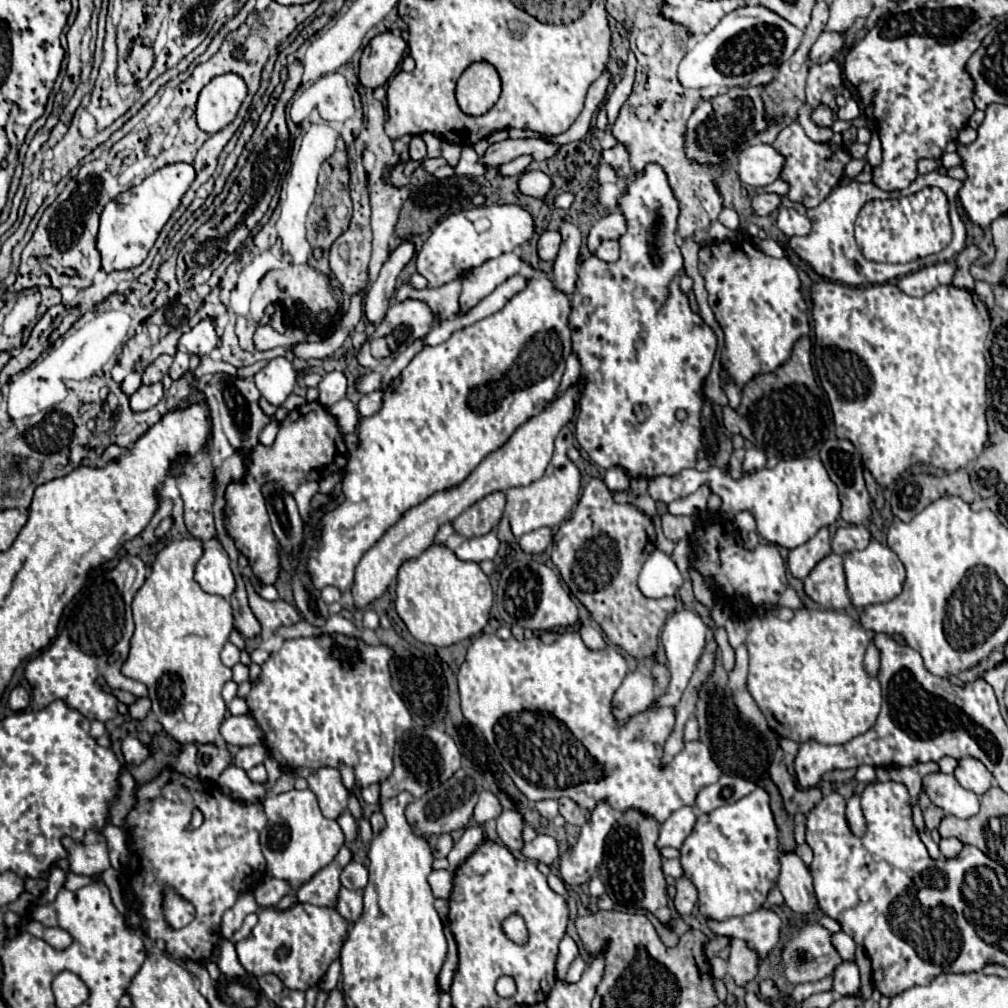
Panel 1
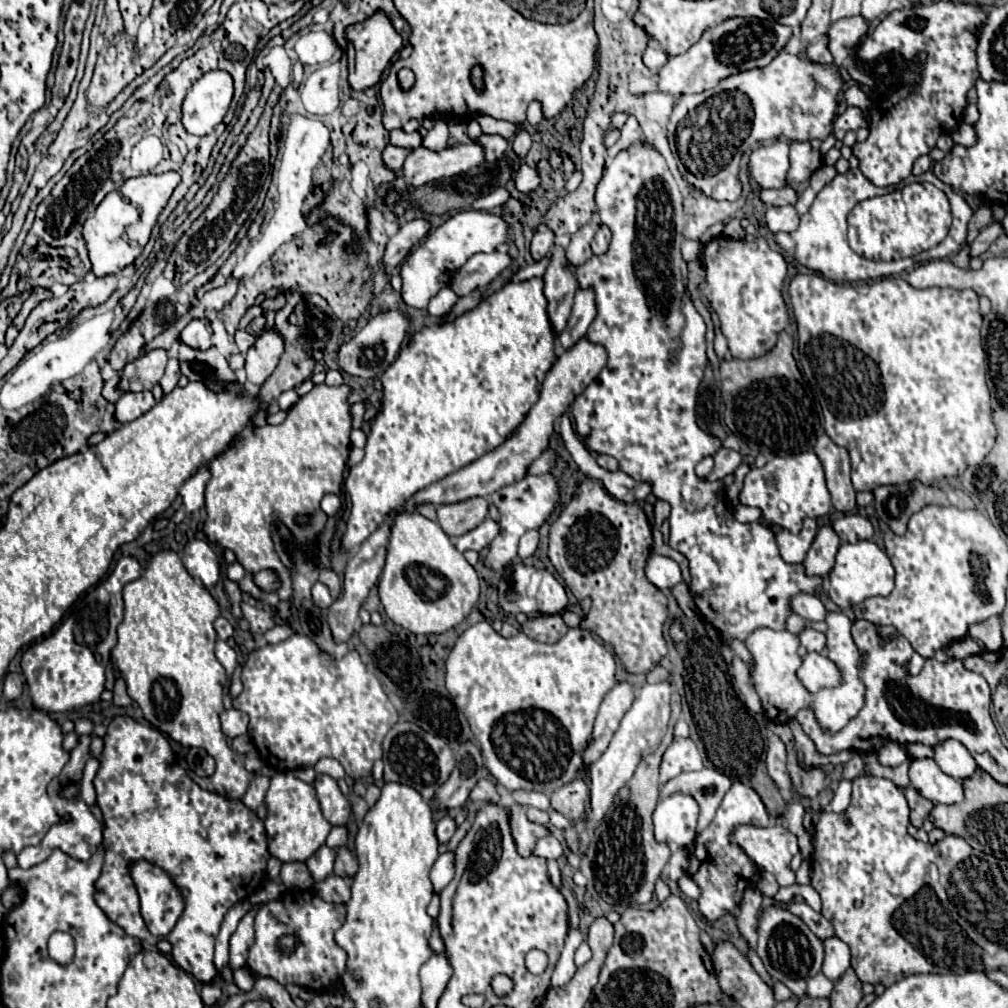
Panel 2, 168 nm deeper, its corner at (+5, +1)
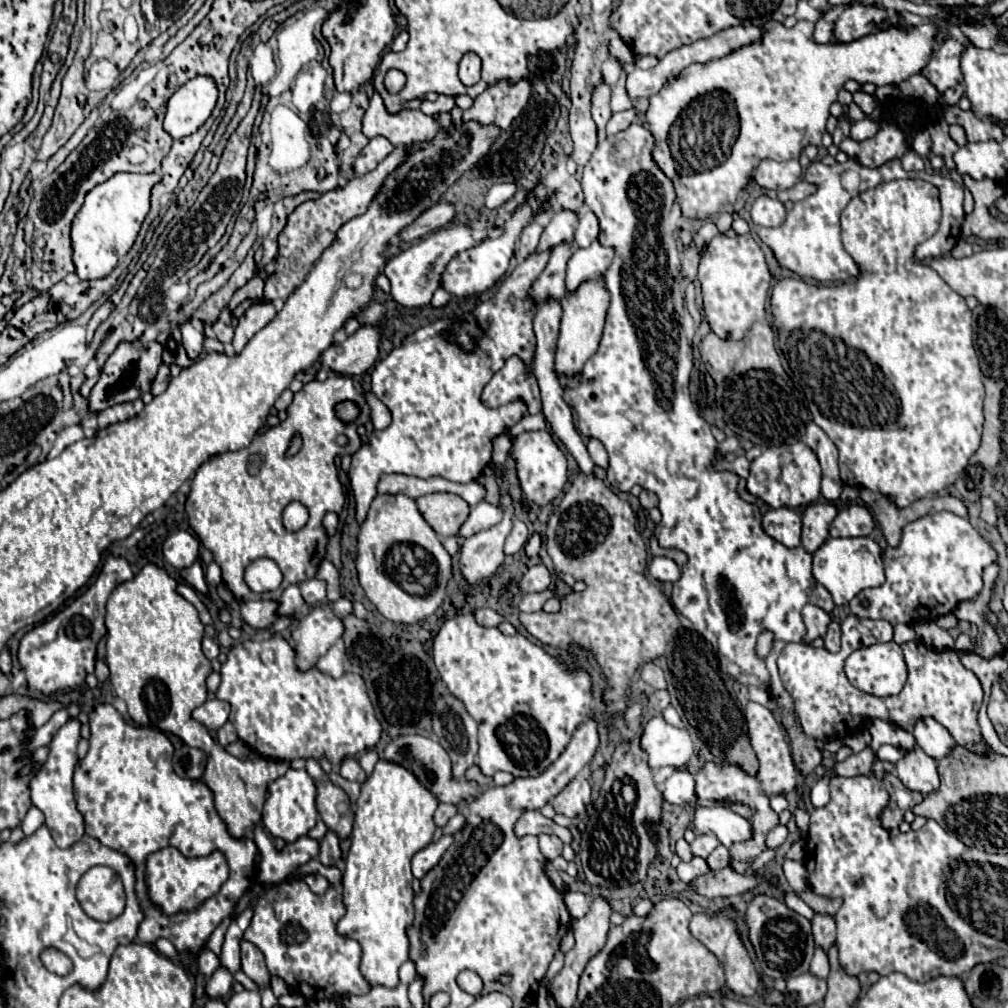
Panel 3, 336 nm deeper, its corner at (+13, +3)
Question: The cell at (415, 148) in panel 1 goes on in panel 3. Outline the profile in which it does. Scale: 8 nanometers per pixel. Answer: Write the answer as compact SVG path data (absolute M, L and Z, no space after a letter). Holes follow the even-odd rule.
M373 137L361 149L361 153L355 157L353 173L355 175L365 175L365 173L373 171L379 165L379 161L383 161L391 151L393 151L393 145L385 137Z

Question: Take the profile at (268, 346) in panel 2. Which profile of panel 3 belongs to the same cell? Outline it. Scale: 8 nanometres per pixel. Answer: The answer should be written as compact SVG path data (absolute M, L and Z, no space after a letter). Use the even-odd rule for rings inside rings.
M261 299L261 301L253 303L243 313L243 317L239 317L239 325L235 327L235 337L233 337L235 351L239 353L245 347L245 343L275 317L275 313L277 311L275 311L273 303L267 301L267 299Z

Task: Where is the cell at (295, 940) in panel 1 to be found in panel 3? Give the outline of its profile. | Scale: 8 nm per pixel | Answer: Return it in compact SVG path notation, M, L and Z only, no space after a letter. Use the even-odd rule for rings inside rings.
M293 879L271 885L257 899L245 939L263 951L271 975L281 977L293 991L305 997L339 999L345 995L365 995L371 991L371 985L359 971L361 945L337 933L337 921L343 915L341 893L333 887L323 895L315 895L303 879Z

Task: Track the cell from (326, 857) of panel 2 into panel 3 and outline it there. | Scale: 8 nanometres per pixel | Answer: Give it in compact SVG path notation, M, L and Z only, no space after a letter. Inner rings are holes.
M259 825L255 827L253 841L261 855L259 863L261 885L267 885L269 881L285 881L285 877L289 877L293 869L299 869L301 865L319 855L319 843L311 837L299 837L297 841L287 843L283 851L277 851Z

